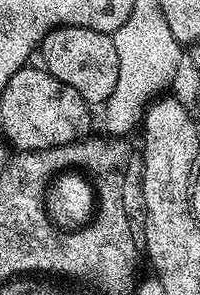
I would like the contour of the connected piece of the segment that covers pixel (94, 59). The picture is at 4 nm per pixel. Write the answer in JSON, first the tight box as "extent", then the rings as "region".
{"extent":[38,25,118,107],"region":[[[61,25],[44,36],[38,46],[38,57],[44,60],[41,61],[43,68],[54,75],[54,79],[66,83],[66,87],[74,87],[92,107],[103,106],[118,83],[118,47],[114,47],[111,33]]]}

